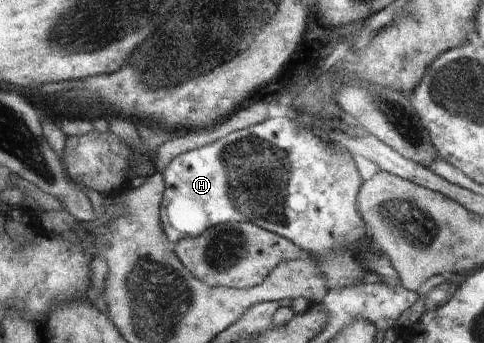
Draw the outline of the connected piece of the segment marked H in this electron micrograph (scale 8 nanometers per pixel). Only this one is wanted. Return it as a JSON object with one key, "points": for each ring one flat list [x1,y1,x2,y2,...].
{"points":[[288,115,268,118,260,124,235,131,212,144,179,154,167,163,162,172,165,191,161,207,161,223,169,243,172,245,182,237,196,236,207,228,229,222,254,223,276,233,294,244,303,252,327,258,334,252,346,250,356,254,360,265,377,274,382,283,399,286,400,275,390,259,368,246,361,216,356,207,356,197,361,187,361,174,353,156,338,143,313,133,309,125]]}

